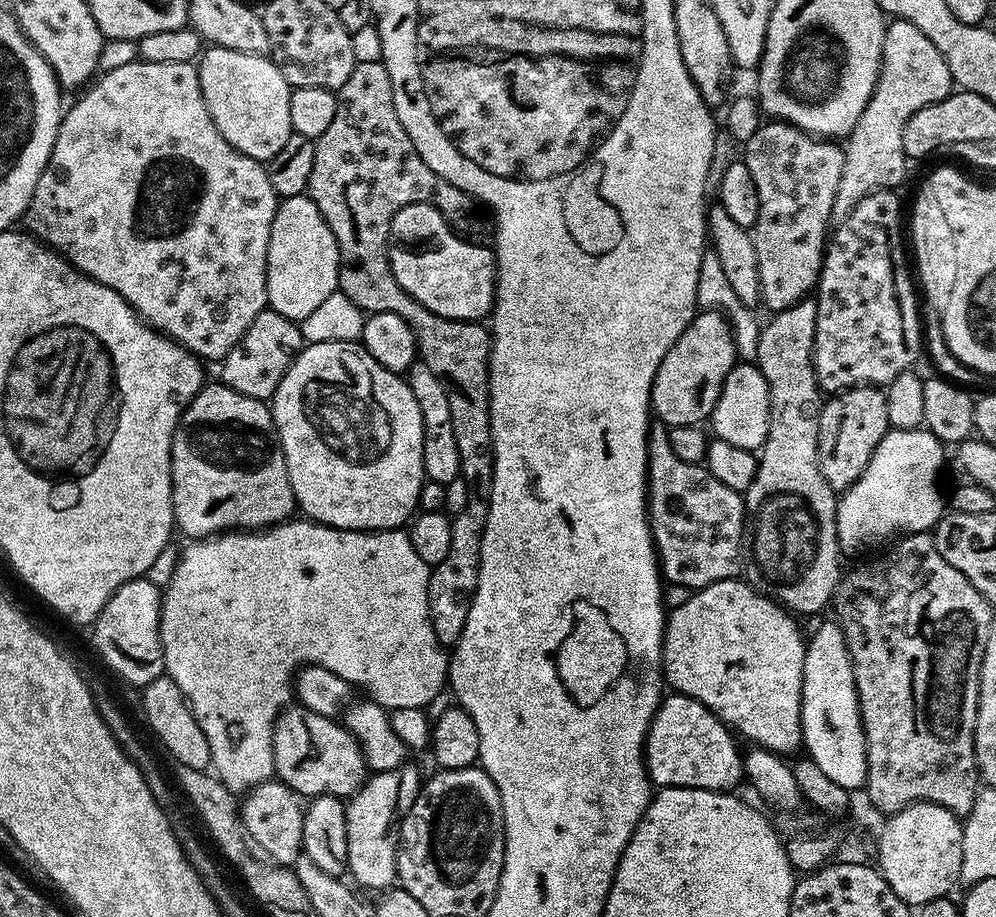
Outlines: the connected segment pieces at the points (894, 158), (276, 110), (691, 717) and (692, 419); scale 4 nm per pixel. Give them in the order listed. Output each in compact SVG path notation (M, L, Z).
M893 19L884 29L882 62L874 94L870 94L870 102L866 102L862 118L858 118L854 130L850 130L842 144L844 165L842 182L838 182L838 194L834 194L833 221L846 219L854 206L866 198L866 194L899 189L899 184L904 180L904 171L910 167L902 146L902 130L906 130L906 122L910 122L910 118L914 118L922 106L942 102L942 98L953 90L950 66L946 66L946 58L938 46L934 46L934 42L930 42L930 38L926 38L918 26Z
M208 46L203 49L198 60L200 85L206 106L210 110L210 118L214 126L242 154L255 160L266 162L282 150L286 138L292 136L292 123L290 122L290 98L292 89L289 88L286 78L282 78L282 70L267 55L242 54L238 50Z
M679 694L665 695L660 701L660 709L654 714L652 725L648 731L648 737L644 743L644 764L648 768L648 778L652 781L653 785L659 786L660 788L705 788L711 792L728 792L729 790L735 789L732 787L734 787L739 780L743 781L745 779L742 752L741 749L736 749L735 739L737 740L737 737L733 735L728 725L722 723L709 708L702 706L702 702L698 702L689 696L682 696Z
M707 310L697 311L690 326L682 330L678 342L666 350L652 383L651 411L659 423L668 428L703 425L711 417L722 394L726 374L738 363L734 334L725 316Z

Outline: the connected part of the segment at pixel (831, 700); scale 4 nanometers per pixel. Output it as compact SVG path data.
M839 623L820 624L813 636L809 635L804 650L804 669L802 670L802 702L800 703L800 721L804 731L803 747L807 759L818 762L818 767L825 772L826 778L838 782L838 786L849 790L864 788L868 763L866 762L866 738L860 717L860 703L854 682L852 659L844 641Z

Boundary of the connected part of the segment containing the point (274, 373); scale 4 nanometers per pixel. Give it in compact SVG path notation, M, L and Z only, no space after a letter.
M271 310L262 311L258 314L258 318L254 318L254 322L250 322L246 334L242 334L240 341L224 356L223 383L238 390L238 394L246 394L255 400L271 401L286 370L305 344L297 321Z

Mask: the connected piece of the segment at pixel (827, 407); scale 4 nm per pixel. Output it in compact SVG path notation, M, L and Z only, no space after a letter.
M862 384L844 392L829 395L823 401L818 422L818 462L822 478L840 494L866 470L878 442L890 431L886 398L879 387Z

